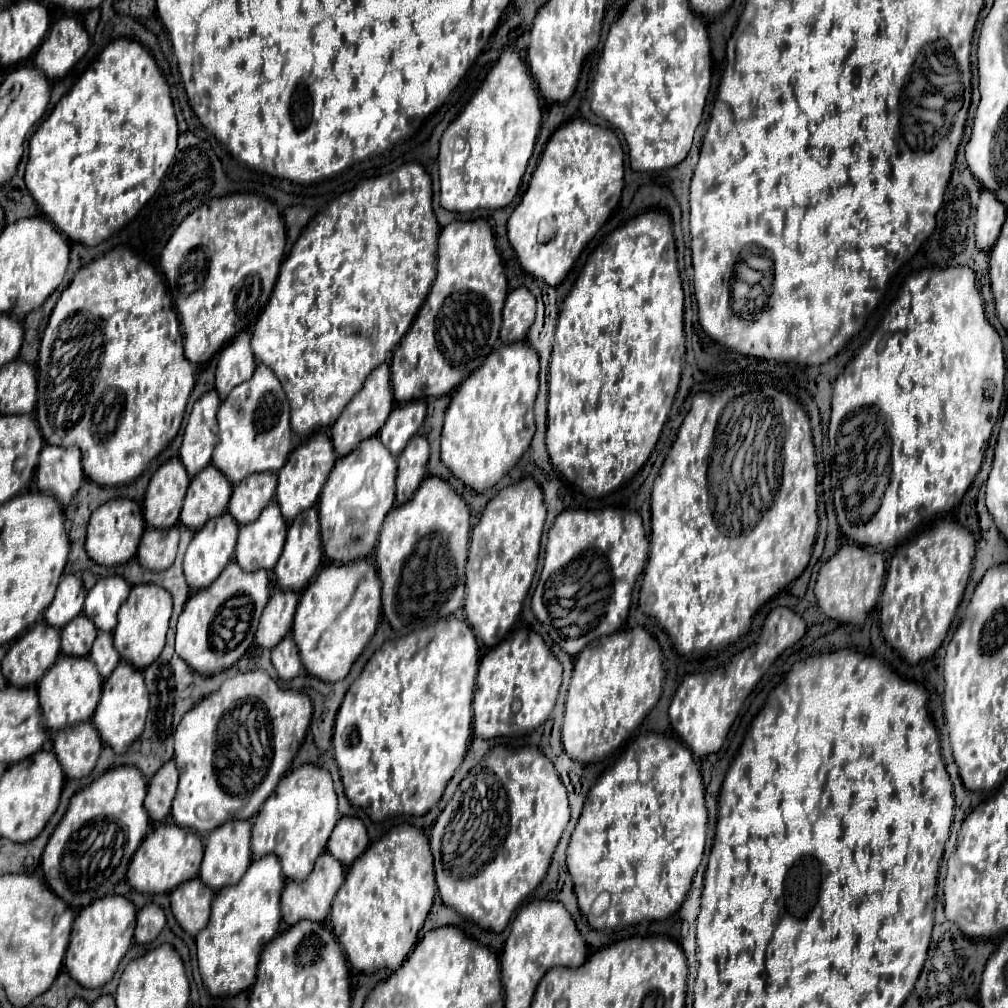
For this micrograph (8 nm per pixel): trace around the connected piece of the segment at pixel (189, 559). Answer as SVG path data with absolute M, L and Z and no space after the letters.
M223 513L215 519L209 519L199 531L195 531L187 553L185 553L185 579L189 583L189 587L193 591L199 591L203 587L209 587L217 575L223 571L223 567L233 559L233 551L235 551L235 541L237 541L237 533L239 533L239 525L235 523L235 519L231 519L231 515Z

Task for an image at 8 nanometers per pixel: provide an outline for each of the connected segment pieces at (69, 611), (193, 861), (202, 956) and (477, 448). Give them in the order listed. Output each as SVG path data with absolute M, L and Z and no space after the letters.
M69 573L63 575L59 583L59 591L55 593L55 599L45 611L45 621L57 629L67 625L73 617L77 617L83 611L83 601L85 601L85 585L79 575Z
M175 823L157 825L135 851L127 881L139 893L169 893L177 885L197 877L203 859L203 843L195 831L187 831L187 827L179 827Z
M265 855L263 859L251 861L247 873L239 883L223 887L221 891L215 893L215 899L211 905L211 919L207 927L197 935L199 973L211 995L235 995L253 985L261 949L279 933L279 925L281 925L279 897L281 897L283 885L285 885L285 879L283 879L283 873L279 871L279 859L275 859L275 855Z
M527 341L511 343L511 347L499 345L479 371L473 371L451 395L451 403L445 411L445 423L441 433L441 461L449 467L449 471L459 477L465 485L475 491L485 491L493 487L525 453L535 433L533 421L533 403L539 391L539 355L533 347L527 347Z

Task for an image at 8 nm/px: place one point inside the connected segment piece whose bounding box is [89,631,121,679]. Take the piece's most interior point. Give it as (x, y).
(103, 653)

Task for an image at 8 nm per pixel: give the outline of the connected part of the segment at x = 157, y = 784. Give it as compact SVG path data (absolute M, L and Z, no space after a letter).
M173 759L167 761L151 777L149 787L147 787L147 797L145 797L145 809L149 811L149 817L155 823L165 821L165 817L169 815L171 801L173 801L173 795L175 795L175 789L177 789L177 779L179 779L179 773L177 773Z

